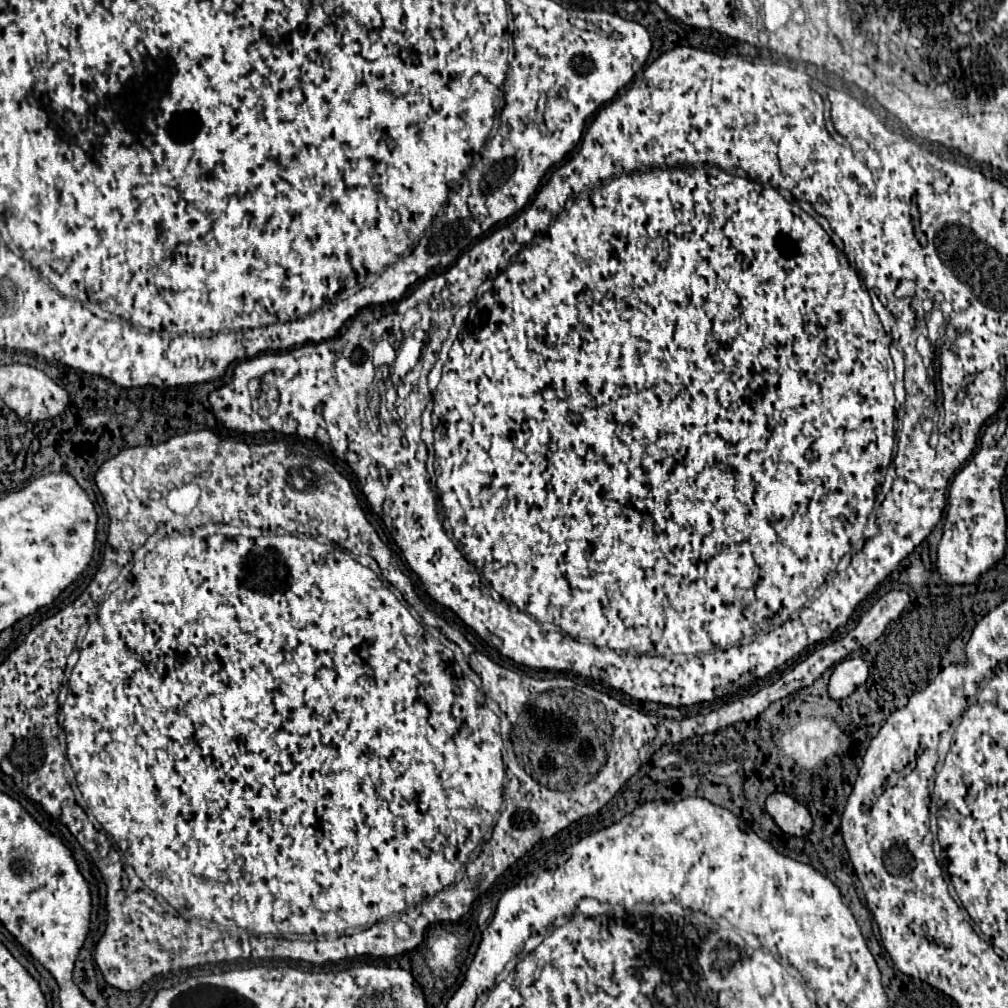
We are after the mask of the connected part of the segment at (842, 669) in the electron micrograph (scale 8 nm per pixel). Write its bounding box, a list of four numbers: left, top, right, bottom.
[828,657,868,699]

